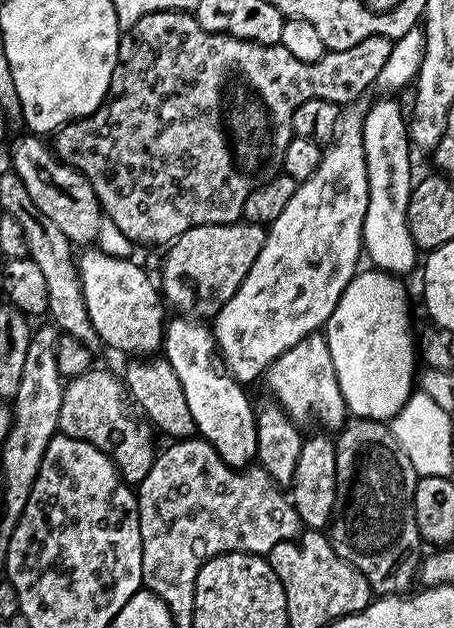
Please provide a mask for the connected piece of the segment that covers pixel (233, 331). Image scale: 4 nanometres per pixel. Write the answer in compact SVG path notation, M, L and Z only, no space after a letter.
M359 106L348 107L340 115L335 127L335 135L331 137L330 143L323 148L323 156L320 158L317 170L308 180L296 183L293 198L289 198L289 202L285 205L285 210L281 210L281 214L267 228L265 246L261 246L261 254L257 254L257 262L253 262L253 266L249 266L249 274L245 274L245 282L241 282L237 294L233 294L233 298L229 298L229 302L225 302L225 306L221 306L221 310L213 317L215 347L221 357L222 363L225 365L226 371L230 372L231 377L241 385L251 386L251 383L258 376L260 379L266 373L267 368L272 362L277 358L281 358L281 354L285 354L285 350L297 346L297 342L301 342L306 336L316 335L326 325L327 319L332 316L337 302L340 301L341 294L344 293L345 287L349 286L349 282L360 267L359 256L361 260L361 257L364 255L363 223L365 222L365 210L369 206L369 178L367 177L365 150L363 149L363 118L365 112L362 107L360 109L355 107Z

